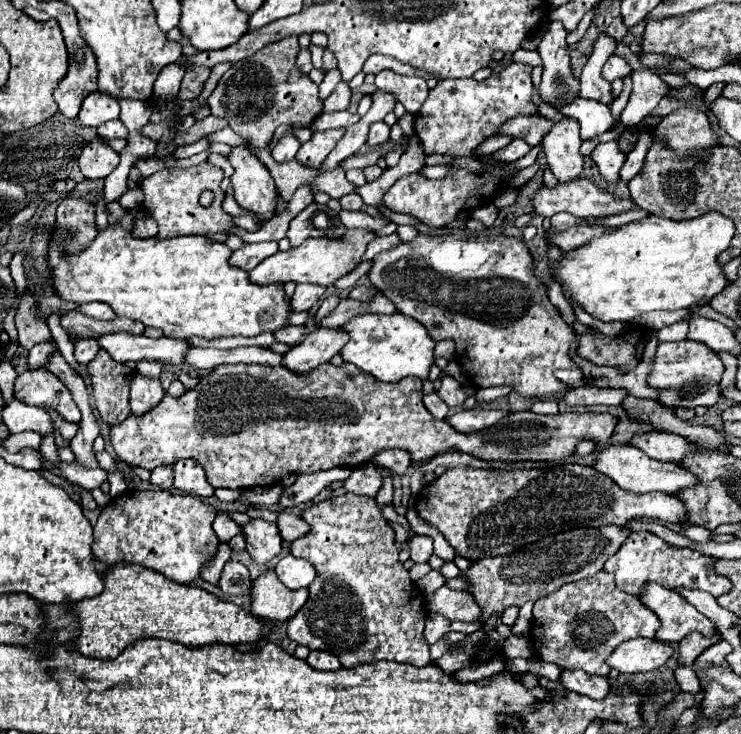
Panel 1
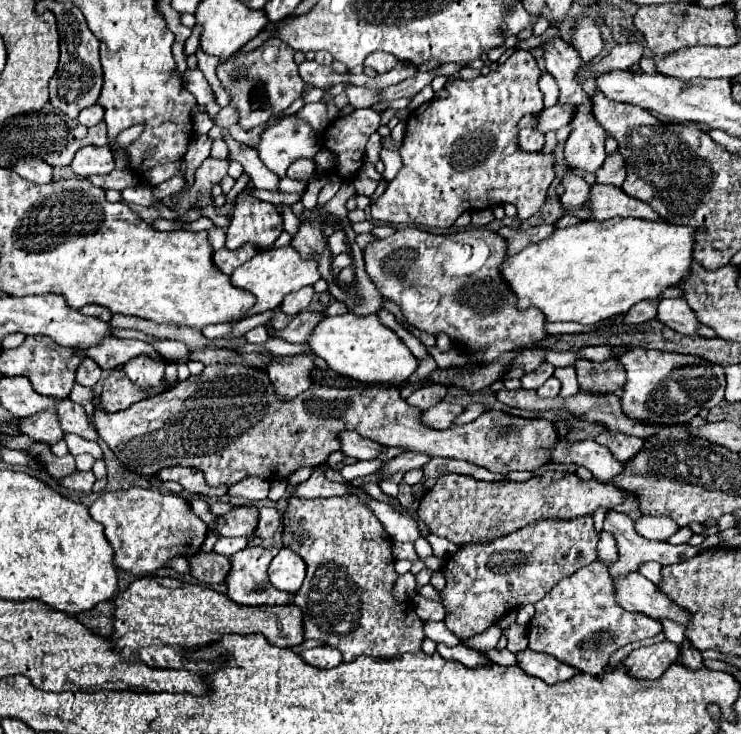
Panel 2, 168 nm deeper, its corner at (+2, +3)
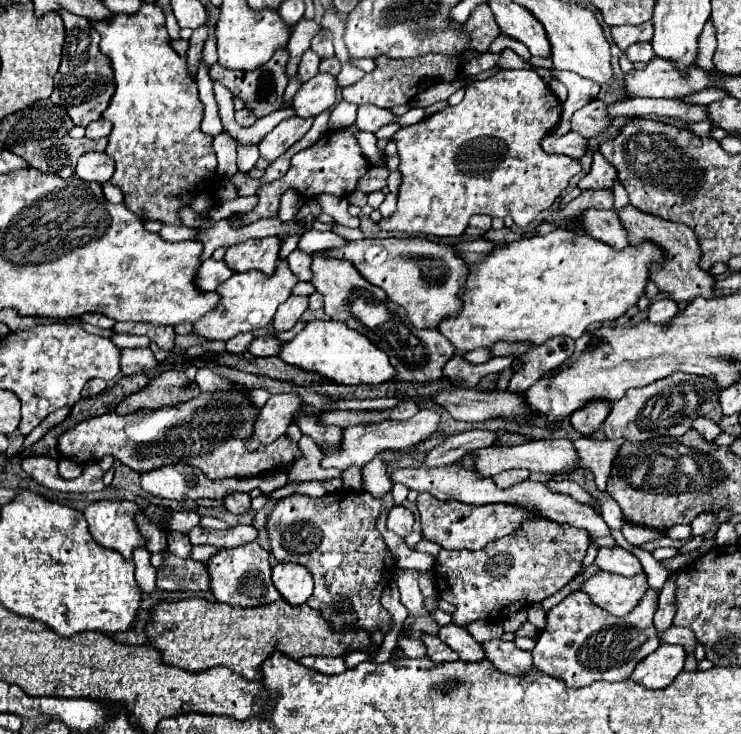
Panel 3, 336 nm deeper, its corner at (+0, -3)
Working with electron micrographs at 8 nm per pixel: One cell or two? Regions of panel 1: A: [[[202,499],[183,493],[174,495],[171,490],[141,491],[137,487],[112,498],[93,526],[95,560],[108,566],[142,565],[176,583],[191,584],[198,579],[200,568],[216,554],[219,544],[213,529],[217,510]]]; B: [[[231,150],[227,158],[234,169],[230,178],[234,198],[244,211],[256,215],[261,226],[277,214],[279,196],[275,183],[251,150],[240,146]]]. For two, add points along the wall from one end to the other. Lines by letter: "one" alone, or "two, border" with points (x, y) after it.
A: one
B: one

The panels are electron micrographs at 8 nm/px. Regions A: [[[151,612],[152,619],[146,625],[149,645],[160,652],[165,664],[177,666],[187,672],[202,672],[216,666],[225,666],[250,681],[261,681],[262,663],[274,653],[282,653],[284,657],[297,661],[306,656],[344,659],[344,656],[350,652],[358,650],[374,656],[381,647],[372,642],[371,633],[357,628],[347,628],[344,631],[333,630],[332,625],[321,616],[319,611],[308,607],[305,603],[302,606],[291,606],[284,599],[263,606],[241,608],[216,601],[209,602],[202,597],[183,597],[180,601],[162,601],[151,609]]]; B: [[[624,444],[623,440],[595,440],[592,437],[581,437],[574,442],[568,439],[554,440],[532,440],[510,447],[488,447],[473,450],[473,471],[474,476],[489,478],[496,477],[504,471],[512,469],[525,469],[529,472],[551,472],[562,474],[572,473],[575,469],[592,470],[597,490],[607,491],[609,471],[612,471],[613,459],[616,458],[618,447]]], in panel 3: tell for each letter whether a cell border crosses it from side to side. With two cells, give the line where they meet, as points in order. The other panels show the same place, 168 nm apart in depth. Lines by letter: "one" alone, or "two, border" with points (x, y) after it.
A: one
B: two, border (572, 442), (576, 455), (578, 467)

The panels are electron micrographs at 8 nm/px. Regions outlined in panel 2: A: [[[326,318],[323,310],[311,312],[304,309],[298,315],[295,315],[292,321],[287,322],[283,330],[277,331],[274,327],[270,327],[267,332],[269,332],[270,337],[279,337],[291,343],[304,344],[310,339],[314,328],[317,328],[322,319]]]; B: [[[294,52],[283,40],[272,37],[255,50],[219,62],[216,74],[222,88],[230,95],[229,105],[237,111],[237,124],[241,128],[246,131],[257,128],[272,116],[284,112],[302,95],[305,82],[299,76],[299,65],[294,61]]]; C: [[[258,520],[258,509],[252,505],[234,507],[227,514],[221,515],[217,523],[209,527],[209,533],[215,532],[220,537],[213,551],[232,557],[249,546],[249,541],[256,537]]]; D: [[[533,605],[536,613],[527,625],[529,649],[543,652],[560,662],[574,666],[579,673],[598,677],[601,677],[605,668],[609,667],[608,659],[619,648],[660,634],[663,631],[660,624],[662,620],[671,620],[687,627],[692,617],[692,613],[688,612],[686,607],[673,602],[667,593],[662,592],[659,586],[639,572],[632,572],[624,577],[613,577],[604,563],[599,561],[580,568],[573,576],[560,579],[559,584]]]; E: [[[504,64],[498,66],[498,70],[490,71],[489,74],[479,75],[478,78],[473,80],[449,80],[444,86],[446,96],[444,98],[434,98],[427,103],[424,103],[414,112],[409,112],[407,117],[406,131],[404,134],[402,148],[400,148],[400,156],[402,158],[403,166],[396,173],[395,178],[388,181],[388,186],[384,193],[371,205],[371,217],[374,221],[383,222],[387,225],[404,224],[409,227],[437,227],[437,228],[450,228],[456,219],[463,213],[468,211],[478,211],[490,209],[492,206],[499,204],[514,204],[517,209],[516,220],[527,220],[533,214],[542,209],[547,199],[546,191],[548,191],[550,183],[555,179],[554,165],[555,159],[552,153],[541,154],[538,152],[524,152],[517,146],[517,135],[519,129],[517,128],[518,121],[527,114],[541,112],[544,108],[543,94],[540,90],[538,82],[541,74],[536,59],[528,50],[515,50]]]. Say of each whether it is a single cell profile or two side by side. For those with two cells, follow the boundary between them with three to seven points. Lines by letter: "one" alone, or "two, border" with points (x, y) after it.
A: one
B: one
C: two, border (220, 538), (222, 536), (242, 536), (249, 540)
D: two, border (614, 577), (615, 599), (623, 607), (628, 610), (640, 611), (660, 622)
E: one

